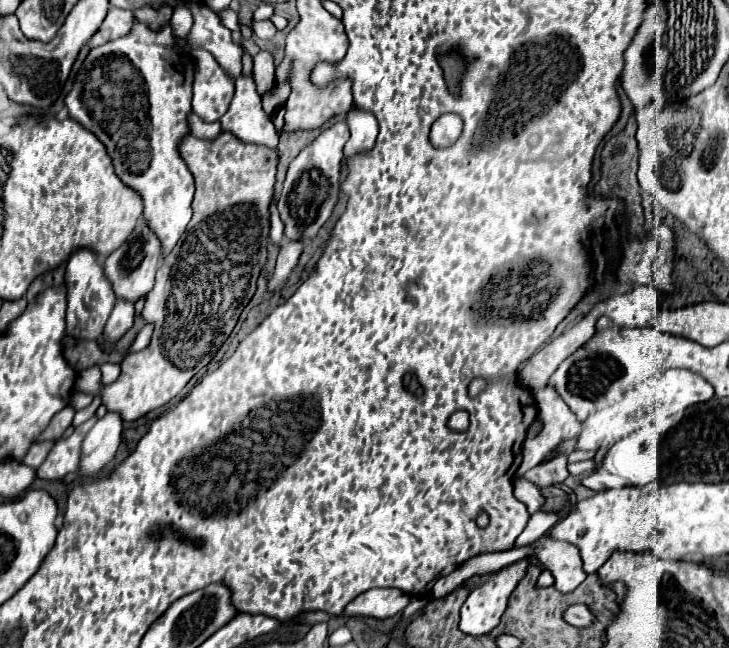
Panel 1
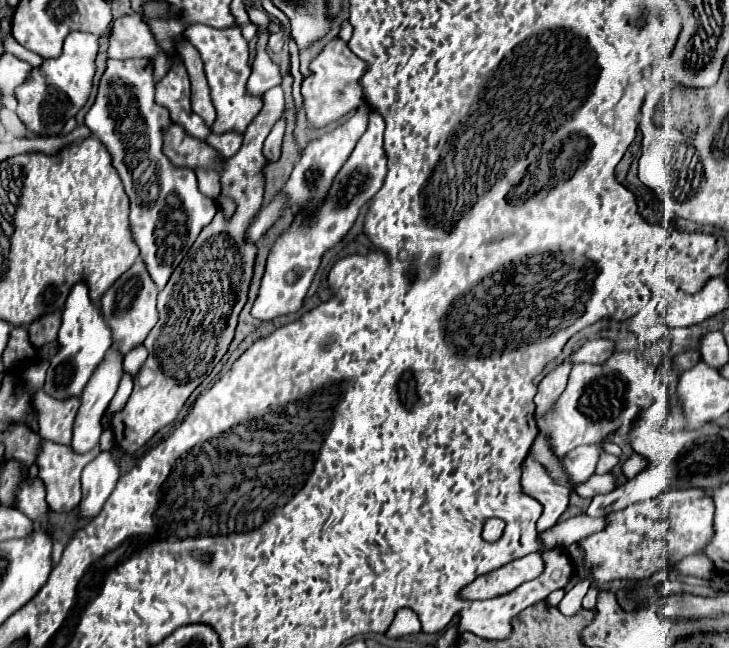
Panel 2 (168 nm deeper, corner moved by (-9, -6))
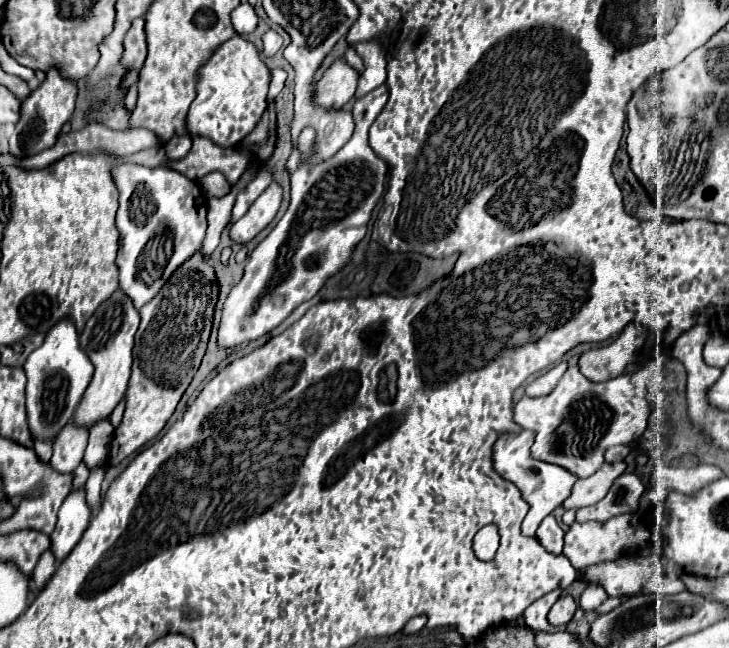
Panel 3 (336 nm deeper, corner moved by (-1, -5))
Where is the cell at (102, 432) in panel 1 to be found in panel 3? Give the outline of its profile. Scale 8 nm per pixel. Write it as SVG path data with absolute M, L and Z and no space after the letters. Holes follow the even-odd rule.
M85 487L73 489L67 495L67 501L63 501L59 509L59 521L55 531L51 533L51 551L61 561L71 553L71 549L77 545L79 537L87 529L91 521L91 507L85 499Z

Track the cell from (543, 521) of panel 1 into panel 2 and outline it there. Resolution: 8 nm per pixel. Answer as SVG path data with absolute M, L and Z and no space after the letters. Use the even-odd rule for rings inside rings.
M579 514L569 520L559 520L551 530L541 534L541 542L545 546L567 548L571 544L585 540L595 532L601 532L605 526L607 526L605 518L587 518L585 514Z

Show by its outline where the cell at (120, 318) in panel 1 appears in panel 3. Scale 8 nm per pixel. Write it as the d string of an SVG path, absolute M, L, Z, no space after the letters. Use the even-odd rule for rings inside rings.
M71 419L71 425L59 433L53 441L53 457L51 465L59 473L71 473L81 461L87 447L89 429L83 429L83 425L75 425L75 419Z

